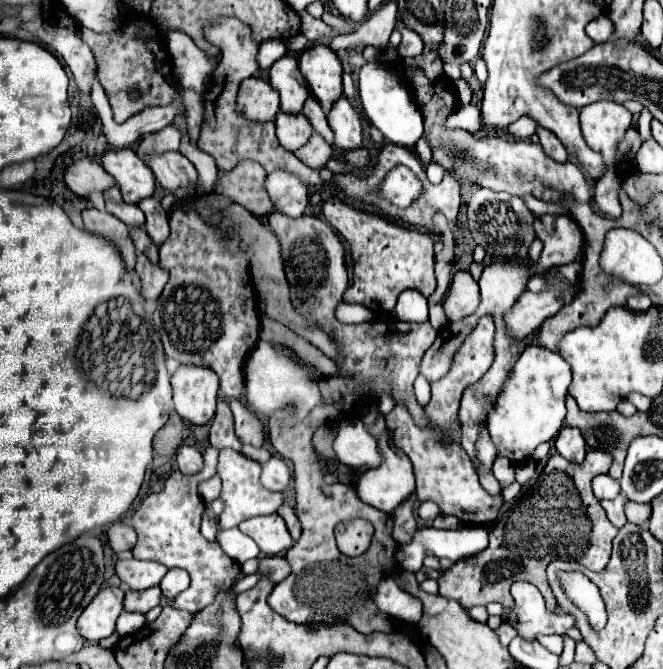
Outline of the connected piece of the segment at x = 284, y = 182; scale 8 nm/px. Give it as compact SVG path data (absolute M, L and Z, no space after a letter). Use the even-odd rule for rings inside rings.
M275 171L265 177L265 191L273 201L275 211L287 217L301 217L309 205L309 189L295 177L285 171Z

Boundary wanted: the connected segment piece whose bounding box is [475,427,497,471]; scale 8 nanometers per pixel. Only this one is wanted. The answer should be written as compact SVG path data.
M481 427L481 433L479 433L479 439L475 443L475 449L477 449L477 455L479 455L479 461L483 463L483 469L489 471L491 469L491 463L493 459L497 457L497 451L495 451L495 445L487 433L487 427Z

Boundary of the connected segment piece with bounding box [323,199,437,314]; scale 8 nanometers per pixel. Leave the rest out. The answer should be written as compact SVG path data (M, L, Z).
M329 199L323 203L323 215L329 225L349 243L353 259L353 285L345 291L345 303L364 304L373 307L373 312L391 313L399 293L405 289L417 289L425 297L437 289L433 275L433 235L419 229L401 227L387 221L381 215L361 211L341 199Z

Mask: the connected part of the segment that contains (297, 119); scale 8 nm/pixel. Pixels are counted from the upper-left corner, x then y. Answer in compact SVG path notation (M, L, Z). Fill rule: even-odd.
M279 111L275 125L277 125L279 143L287 151L297 151L299 147L303 147L313 133L313 127L309 125L307 117L301 113L299 115L287 115L287 113Z

